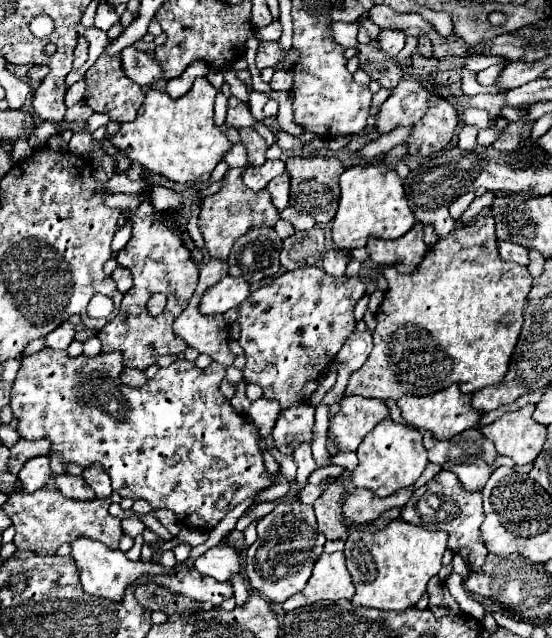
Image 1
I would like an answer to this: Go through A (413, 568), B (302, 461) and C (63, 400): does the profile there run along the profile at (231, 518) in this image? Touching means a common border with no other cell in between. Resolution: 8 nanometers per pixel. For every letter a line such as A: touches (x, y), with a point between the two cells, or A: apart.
A: apart
B: apart
C: touches (232, 509)

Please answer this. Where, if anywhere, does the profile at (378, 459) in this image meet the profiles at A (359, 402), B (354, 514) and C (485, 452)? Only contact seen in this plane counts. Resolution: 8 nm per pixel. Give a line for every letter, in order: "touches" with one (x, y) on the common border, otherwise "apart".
A: touches (370, 431)
B: touches (379, 495)
C: touches (424, 447)

